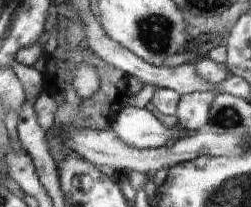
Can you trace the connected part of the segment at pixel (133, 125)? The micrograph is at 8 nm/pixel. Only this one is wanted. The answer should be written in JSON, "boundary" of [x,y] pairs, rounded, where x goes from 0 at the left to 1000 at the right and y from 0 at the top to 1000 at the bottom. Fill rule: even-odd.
{"boundary":[[[494,512],[478,551],[450,560],[438,628],[490,696],[562,720],[629,720],[673,671],[745,667],[745,628],[709,604],[673,618],[586,527]]]}

